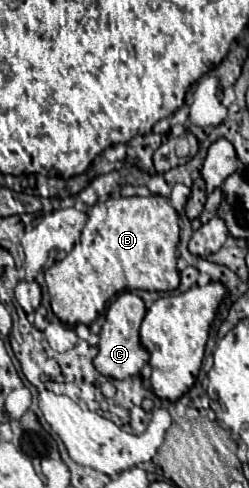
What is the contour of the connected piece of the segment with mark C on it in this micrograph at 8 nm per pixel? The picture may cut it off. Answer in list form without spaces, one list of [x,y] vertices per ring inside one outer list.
[[[133,292],[119,294],[115,298],[115,302],[109,306],[105,324],[103,324],[101,332],[99,332],[99,346],[97,346],[99,354],[93,360],[95,368],[103,376],[125,380],[129,376],[137,376],[139,370],[149,362],[149,352],[139,342],[139,326],[141,326],[143,316],[145,316],[145,304]]]

